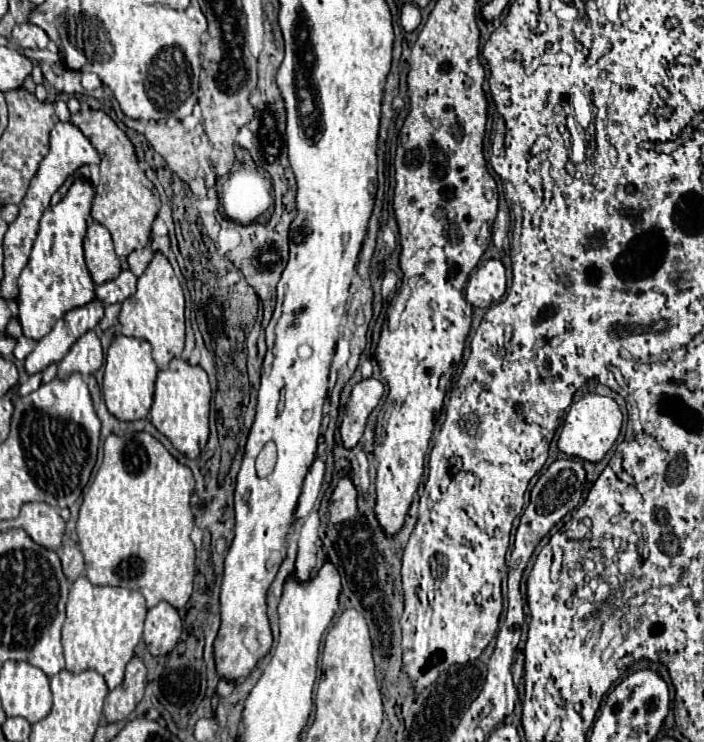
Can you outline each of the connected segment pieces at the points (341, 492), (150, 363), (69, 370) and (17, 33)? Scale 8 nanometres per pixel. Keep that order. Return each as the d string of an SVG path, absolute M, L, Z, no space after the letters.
M342 478L330 496L330 520L334 524L356 516L356 488L350 478Z
M116 336L106 354L104 382L102 382L102 394L104 394L108 412L114 418L124 420L124 422L136 422L136 420L146 418L154 400L156 374L158 374L158 368L152 358L150 344L146 340Z
M90 330L80 340L76 340L76 344L58 364L58 378L66 380L72 374L90 376L98 372L102 364L104 364L104 350L102 350L100 338L94 330Z
M30 22L24 24L16 24L12 30L12 42L22 46L22 48L46 48L50 38L46 36L46 32Z

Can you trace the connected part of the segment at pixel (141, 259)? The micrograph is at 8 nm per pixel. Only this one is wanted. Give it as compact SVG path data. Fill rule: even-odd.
M146 246L146 248L142 248L142 250L136 250L136 252L132 252L130 256L128 256L128 264L130 264L130 272L134 274L134 276L140 276L140 274L144 274L144 270L148 268L148 262L152 262L152 250Z

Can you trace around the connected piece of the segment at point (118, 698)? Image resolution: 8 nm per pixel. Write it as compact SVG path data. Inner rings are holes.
M132 658L126 666L124 682L118 688L114 688L104 700L106 722L112 724L118 720L124 720L142 700L144 688L146 688L146 668L142 660Z

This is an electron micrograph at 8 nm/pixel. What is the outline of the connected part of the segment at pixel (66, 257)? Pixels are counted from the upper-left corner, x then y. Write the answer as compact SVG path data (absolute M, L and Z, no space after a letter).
M76 180L68 194L56 204L44 210L40 220L38 238L34 242L30 262L22 270L18 278L20 296L18 296L18 310L20 310L20 324L24 336L30 340L40 340L46 336L54 324L72 308L80 308L90 304L96 298L92 276L88 274L82 240L86 234L86 218L90 216L94 188L84 182Z

